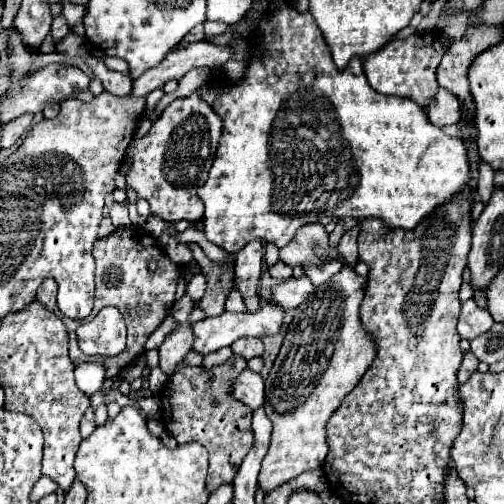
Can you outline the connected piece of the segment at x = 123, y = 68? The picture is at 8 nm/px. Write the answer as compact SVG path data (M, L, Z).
M105 56L103 58L103 62L108 68L112 70L119 71L124 74L129 73L129 66L127 62L121 58Z

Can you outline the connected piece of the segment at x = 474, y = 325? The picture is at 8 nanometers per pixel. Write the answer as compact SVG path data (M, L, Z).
M473 298L467 300L467 302L463 302L461 316L459 316L459 324L457 324L457 330L459 330L459 336L461 338L473 340L479 334L487 332L493 324L495 324L495 320L491 318L489 310L479 308Z

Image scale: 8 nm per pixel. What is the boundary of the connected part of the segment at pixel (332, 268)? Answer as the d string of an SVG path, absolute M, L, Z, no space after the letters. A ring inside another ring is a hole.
M333 260L333 262L325 262L323 266L309 266L309 268L303 266L303 272L311 282L315 282L315 286L321 286L325 280L331 280L341 266L343 266L341 262Z

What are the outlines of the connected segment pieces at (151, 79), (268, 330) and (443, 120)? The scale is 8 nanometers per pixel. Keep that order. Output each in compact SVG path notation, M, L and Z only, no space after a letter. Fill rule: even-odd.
M193 40L187 48L175 48L167 58L147 70L147 74L141 74L133 82L133 96L147 96L155 88L163 88L163 84L171 78L179 80L183 78L189 70L207 66L207 68L219 68L231 58L231 48L229 46L219 46L209 40Z
M265 302L265 304L261 304L261 308L257 312L247 312L247 314L241 314L241 312L223 312L217 318L205 318L205 320L193 324L193 334L195 334L193 350L203 354L203 356L207 356L207 354L211 354L211 352L215 352L219 348L231 346L237 338L243 338L243 336L255 336L255 338L273 336L273 334L279 332L283 316L285 316L285 310L279 310L275 304Z
M439 88L437 96L433 98L433 104L427 106L427 116L429 116L429 122L439 128L449 126L449 124L457 124L459 116L461 116L459 100L451 92Z

